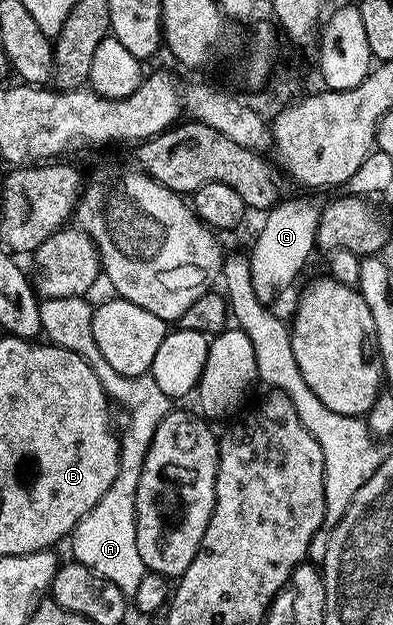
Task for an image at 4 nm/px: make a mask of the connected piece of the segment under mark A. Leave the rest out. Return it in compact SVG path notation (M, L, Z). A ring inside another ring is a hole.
M81 296L77 302L59 302L57 298L46 298L41 301L40 325L43 337L53 346L61 346L70 352L78 352L90 368L94 368L94 376L102 380L102 388L109 399L117 407L120 406L128 413L128 427L123 427L120 434L120 467L118 476L110 488L106 488L106 496L82 516L75 530L70 535L72 542L71 557L86 568L98 572L110 584L118 584L125 596L135 595L139 582L142 580L145 568L142 558L138 556L136 547L136 493L138 480L142 472L142 464L146 460L146 452L154 440L154 432L158 432L158 424L174 408L173 399L168 398L152 375L144 373L138 376L120 375L113 365L99 351L94 340L94 328L91 327L93 303Z

